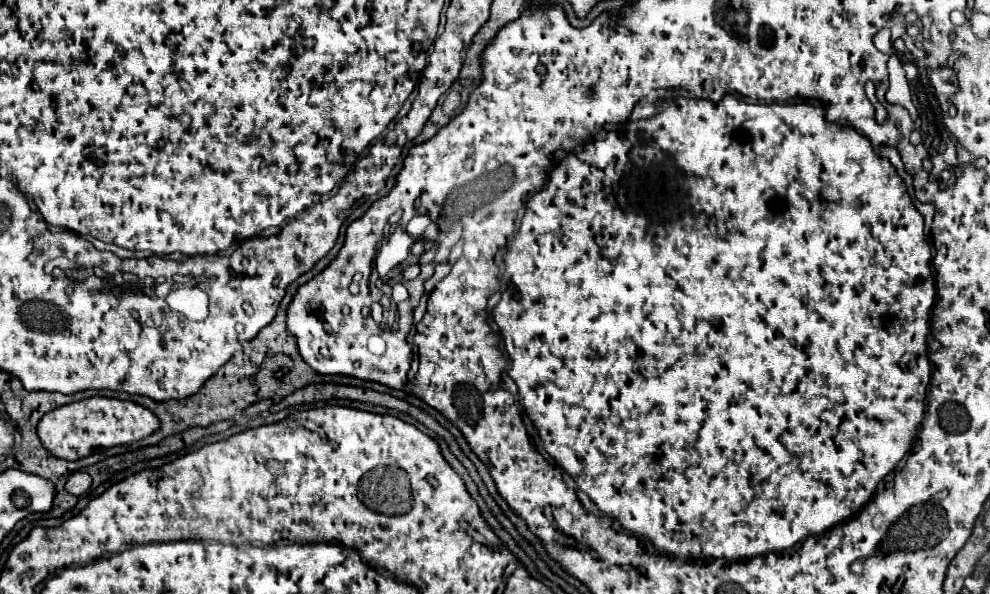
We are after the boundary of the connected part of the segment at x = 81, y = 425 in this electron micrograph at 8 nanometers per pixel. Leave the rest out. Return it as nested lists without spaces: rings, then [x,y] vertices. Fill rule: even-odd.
[[[90,397],[68,403],[64,407],[56,407],[48,411],[38,423],[38,435],[42,445],[52,455],[68,461],[78,461],[82,457],[88,457],[96,447],[110,449],[116,445],[126,445],[144,439],[156,433],[158,429],[160,429],[160,421],[150,409],[132,401],[108,399],[108,397]]]

